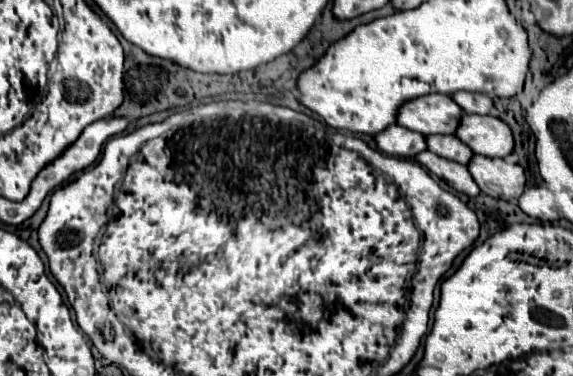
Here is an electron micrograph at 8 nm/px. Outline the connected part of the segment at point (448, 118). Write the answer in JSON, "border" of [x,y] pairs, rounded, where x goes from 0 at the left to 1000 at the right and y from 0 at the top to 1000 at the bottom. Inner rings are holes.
{"border":[[[771,250],[733,255],[729,266],[712,266],[695,287],[695,330],[705,340],[716,335],[761,335],[761,340],[719,340],[740,362],[747,356],[792,356],[803,330],[806,287]]]}

